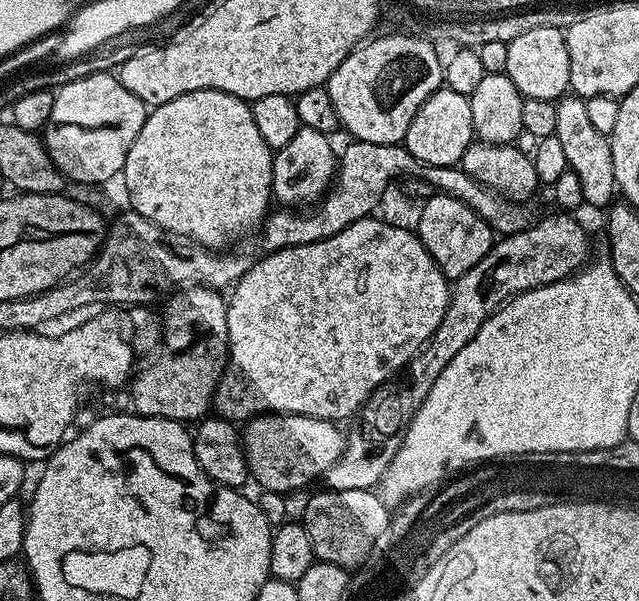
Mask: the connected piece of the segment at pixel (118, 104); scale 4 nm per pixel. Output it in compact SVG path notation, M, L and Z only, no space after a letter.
M112 72L94 73L91 76L74 80L73 83L60 86L55 93L53 112L49 123L42 130L41 137L47 153L54 165L69 181L97 184L107 181L108 177L123 170L129 148L136 142L141 127L147 121L148 106L131 91L125 89L118 76Z

